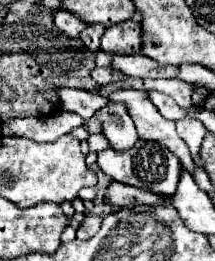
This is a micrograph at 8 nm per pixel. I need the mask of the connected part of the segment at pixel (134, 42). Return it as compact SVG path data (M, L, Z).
M122 21L106 27L100 37L100 49L106 53L128 53L136 55L142 49L142 25L136 21Z

